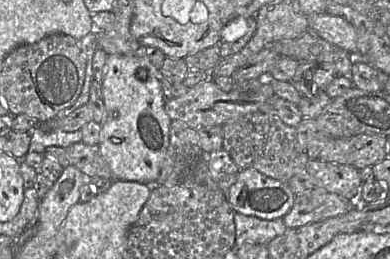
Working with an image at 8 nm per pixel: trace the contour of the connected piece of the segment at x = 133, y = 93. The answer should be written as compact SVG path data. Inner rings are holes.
M137 53L132 56L127 55L118 55L118 54L109 54L106 58L106 64L105 64L105 74L103 77L103 80L101 82L102 85L102 96L103 96L103 102L105 106L105 113L103 120L100 122L101 124L101 140L99 143L100 153L103 156L103 158L107 161L109 164L112 173L116 179L121 180L128 180L128 181L136 181L140 183L150 184L150 186L155 185L156 180L158 179L161 169L163 167L163 163L167 157L169 143L170 143L170 125L172 119L168 116L168 114L165 111L164 104L165 100L163 98L163 92L161 88L161 84L159 80L157 79L157 72L159 69L157 69L151 61L148 59L146 55L143 55L142 53ZM145 68L148 72L148 77L146 80L141 80L137 77L137 73L139 69Z

